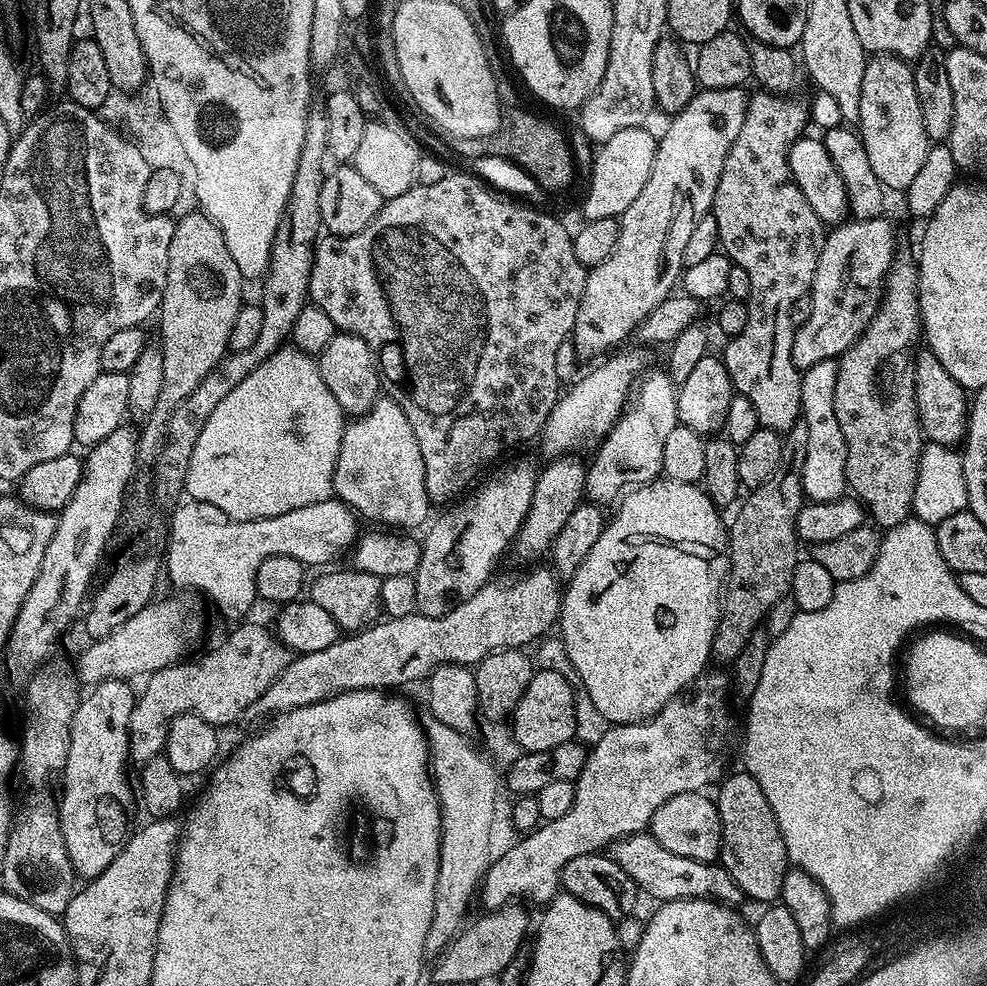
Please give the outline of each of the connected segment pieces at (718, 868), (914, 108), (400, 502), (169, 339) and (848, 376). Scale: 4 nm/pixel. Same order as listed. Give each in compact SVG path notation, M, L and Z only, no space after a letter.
M647 831L613 840L610 855L613 860L620 863L622 870L626 870L633 885L637 889L641 888L646 895L653 896L656 902L716 900L729 906L740 906L740 903L745 903L744 891L738 886L738 882L734 882L734 878L724 869L723 864L711 860L698 862L694 858L682 858L682 854L666 850L666 846L662 846L662 842L658 842Z
M876 54L868 60L862 74L861 110L858 119L860 140L866 146L870 167L878 174L885 189L903 193L913 182L930 141L922 126L922 106L918 106L918 90L914 90L913 65L899 56Z
M377 398L369 412L345 423L332 491L335 499L351 508L357 517L377 520L380 523L377 525L392 530L416 530L412 528L429 519L422 450L418 450L418 438L410 430L410 418L402 414L398 402Z
M193 210L176 220L174 238L170 238L166 290L162 290L158 309L162 394L158 394L154 410L143 421L144 429L141 427L138 432L136 454L141 465L151 465L159 456L170 414L198 390L198 382L202 382L229 351L230 330L242 307L240 295L244 292L244 284L246 277L238 270L238 262L230 258L220 228L209 216Z
M904 254L897 255L892 261L888 275L884 278L884 295L880 298L880 305L876 307L876 313L872 315L872 321L864 327L857 340L849 346L838 358L838 374L834 386L834 414L838 414L838 426L842 426L842 438L846 438L846 478L851 495L856 497L864 505L867 515L872 516L875 527L880 530L897 528L904 520L913 515L912 503L914 502L914 486L918 482L918 462L920 452L926 443L926 437L920 430L920 415L916 409L916 336L921 335L922 325L920 323L920 269L917 261L912 260Z

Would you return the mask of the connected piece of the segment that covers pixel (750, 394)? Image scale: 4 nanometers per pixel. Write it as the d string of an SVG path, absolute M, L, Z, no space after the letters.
M763 90L753 91L749 95L742 130L738 130L738 138L734 138L734 146L730 146L726 154L722 178L718 178L718 190L710 201L710 214L714 222L718 222L719 247L733 264L742 266L742 270L750 274L746 330L725 343L728 345L722 353L722 361L729 372L733 389L739 395L750 398L753 409L758 410L761 425L781 434L790 431L801 419L802 372L794 366L792 357L794 329L790 322L790 306L794 306L794 298L809 295L826 235L826 225L818 218L818 214L814 214L810 202L806 202L802 190L798 190L790 174L788 148L805 135L807 128L804 127L810 124L809 105L791 98L788 94L776 96Z

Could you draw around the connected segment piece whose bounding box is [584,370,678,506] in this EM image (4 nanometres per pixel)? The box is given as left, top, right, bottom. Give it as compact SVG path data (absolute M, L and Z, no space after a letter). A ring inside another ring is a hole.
M649 371L635 385L630 403L620 413L616 425L595 449L596 457L587 465L584 495L601 506L619 501L629 490L648 484L663 473L662 445L678 423L676 414L677 385L667 371ZM649 375L649 376L648 376ZM648 376L648 377L647 377Z

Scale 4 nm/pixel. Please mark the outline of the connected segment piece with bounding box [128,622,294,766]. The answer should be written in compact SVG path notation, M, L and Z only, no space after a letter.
M244 622L233 627L236 629L213 652L208 652L205 656L190 661L189 664L184 664L185 662L171 664L147 677L148 685L145 686L144 693L141 691L137 695L136 705L130 714L128 754L133 765L142 766L150 758L165 751L168 743L168 725L175 716L191 714L202 718L207 724L217 726L232 724L239 716L243 717L248 707L258 698L262 698L262 694L275 682L278 674L286 670L286 666L294 658L292 649L281 642L271 627L263 628L260 624L248 623Z

